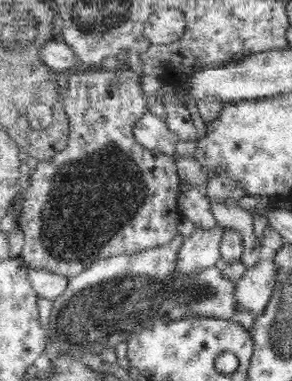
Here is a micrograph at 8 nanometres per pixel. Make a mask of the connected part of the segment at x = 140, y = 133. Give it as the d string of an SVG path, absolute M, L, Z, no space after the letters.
M146 111L140 121L135 123L135 140L146 149L158 150L168 156L174 156L179 142L178 135L172 133L164 116Z

